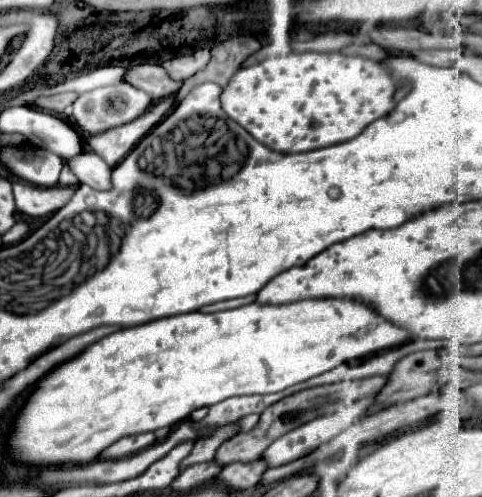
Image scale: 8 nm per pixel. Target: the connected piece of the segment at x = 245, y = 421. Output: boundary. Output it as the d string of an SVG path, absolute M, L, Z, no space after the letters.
M251 413L251 415L245 415L245 417L237 419L233 425L237 425L237 431L239 431L239 433L247 433L247 431L251 431L257 423L259 423L259 417L257 417L255 413Z

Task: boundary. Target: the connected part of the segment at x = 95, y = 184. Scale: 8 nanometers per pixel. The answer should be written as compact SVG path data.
M83 151L83 153L67 159L67 167L73 171L73 175L81 183L85 183L93 189L109 189L111 169L105 165L105 161L101 161L101 157L97 157L97 153Z

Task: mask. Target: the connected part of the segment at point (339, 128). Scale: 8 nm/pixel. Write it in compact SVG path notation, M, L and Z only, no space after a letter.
M291 53L285 57L271 57L257 65L243 67L229 85L223 87L223 111L247 129L257 141L279 153L305 153L333 143L343 143L377 117L385 117L393 107L395 83L389 71L363 57L345 57L341 53Z

